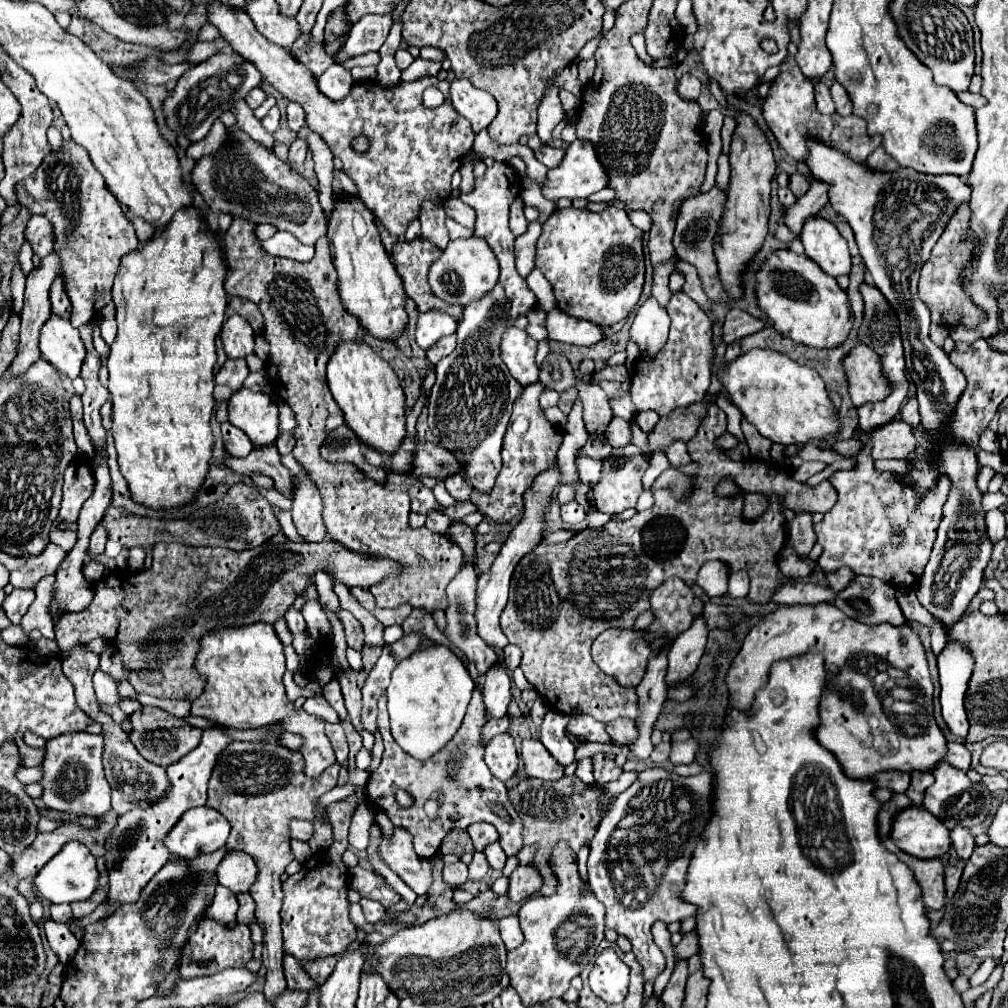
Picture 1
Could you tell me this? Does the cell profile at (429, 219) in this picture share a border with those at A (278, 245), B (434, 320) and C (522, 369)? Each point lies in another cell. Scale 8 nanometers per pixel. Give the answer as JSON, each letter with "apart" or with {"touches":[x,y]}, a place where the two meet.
{"A":"apart","B":"apart","C":"apart"}

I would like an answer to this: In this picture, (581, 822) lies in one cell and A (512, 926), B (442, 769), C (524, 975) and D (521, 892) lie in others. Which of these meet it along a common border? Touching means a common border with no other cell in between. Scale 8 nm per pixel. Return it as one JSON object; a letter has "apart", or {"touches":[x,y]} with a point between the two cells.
{"A":"apart","B":{"touches":[515,808]},"C":{"touches":[553,869]},"D":{"touches":[541,876]}}

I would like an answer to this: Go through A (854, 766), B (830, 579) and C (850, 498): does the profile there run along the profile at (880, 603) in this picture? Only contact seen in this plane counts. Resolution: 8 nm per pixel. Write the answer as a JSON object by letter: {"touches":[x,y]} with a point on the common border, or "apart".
{"A":{"touches":[878,623]},"B":{"touches":[846,586]},"C":{"touches":[876,577]}}

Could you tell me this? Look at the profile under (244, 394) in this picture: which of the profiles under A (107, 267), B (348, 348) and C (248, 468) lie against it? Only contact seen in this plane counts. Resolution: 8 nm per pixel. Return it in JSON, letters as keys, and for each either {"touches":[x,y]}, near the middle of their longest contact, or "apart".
{"A":"apart","B":"apart","C":{"touches":[264,446]}}

